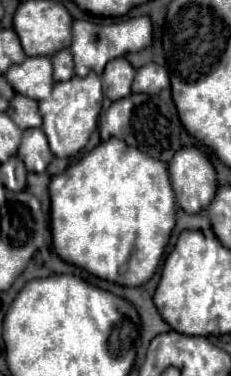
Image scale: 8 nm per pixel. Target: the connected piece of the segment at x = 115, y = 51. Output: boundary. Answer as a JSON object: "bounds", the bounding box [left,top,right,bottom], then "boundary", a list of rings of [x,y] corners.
{"bounds":[71,16,153,76],"boundary":[[[139,16],[125,21],[115,21],[109,24],[95,24],[89,20],[75,20],[73,22],[73,42],[71,42],[71,54],[75,62],[75,74],[87,76],[91,70],[101,74],[105,64],[113,58],[139,52],[147,48],[153,40],[153,26],[149,16]]]}

